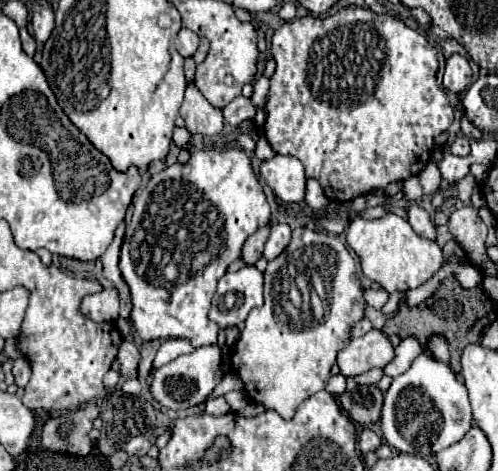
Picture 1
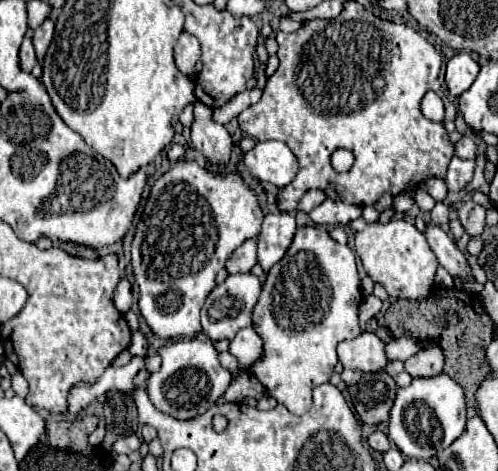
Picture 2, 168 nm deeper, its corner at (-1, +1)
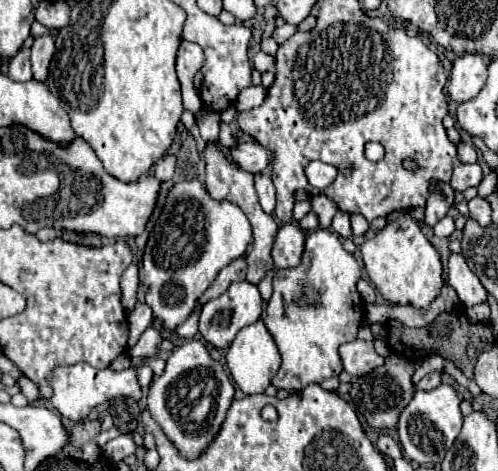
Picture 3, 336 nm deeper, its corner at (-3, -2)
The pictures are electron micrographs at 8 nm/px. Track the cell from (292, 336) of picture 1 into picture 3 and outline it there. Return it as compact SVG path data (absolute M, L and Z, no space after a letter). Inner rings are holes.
M315 229L307 233L305 253L299 267L285 269L279 277L279 271L273 281L273 297L267 303L263 313L263 323L275 339L275 345L281 353L281 367L275 373L271 385L275 389L285 389L289 393L301 393L311 383L323 383L329 377L337 377L343 371L341 357L337 353L339 345L357 339L357 329L363 323L363 299L357 291L357 281L361 279L361 267L357 259L347 253L331 229Z

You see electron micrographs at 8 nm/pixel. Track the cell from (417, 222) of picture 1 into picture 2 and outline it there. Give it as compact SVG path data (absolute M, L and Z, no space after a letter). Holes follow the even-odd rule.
M427 224L425 238L427 238L431 250L435 252L435 258L439 260L439 264L441 264L453 278L473 280L473 272L471 272L471 266L467 264L465 254L459 250L457 242L447 236L447 232L443 232L439 226Z

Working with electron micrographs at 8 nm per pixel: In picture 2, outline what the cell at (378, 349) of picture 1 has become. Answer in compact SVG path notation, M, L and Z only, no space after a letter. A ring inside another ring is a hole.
M373 332L359 334L353 340L343 340L337 346L337 354L343 368L361 372L383 370L389 362L385 356L385 344Z

